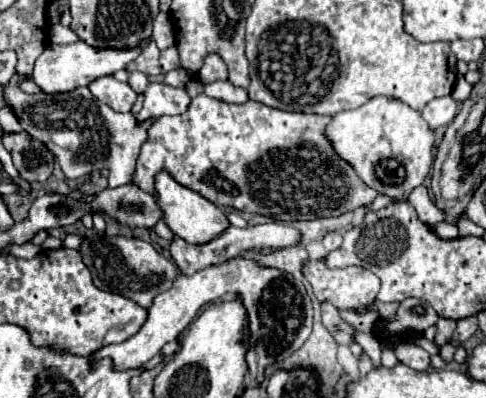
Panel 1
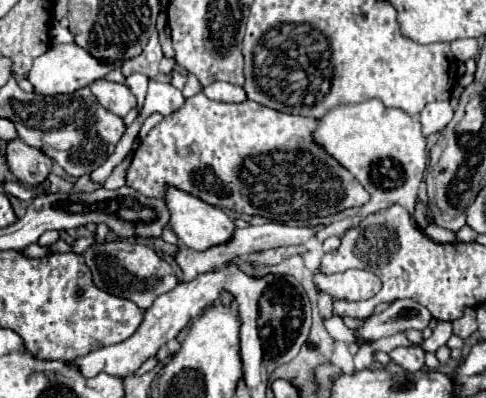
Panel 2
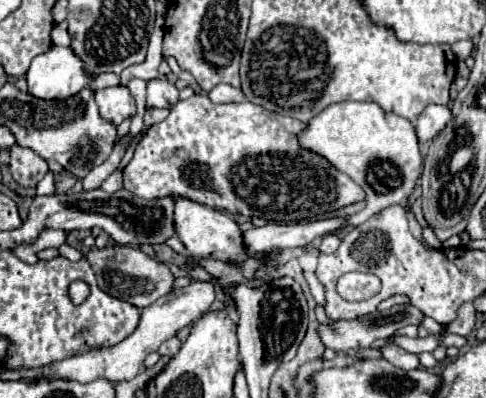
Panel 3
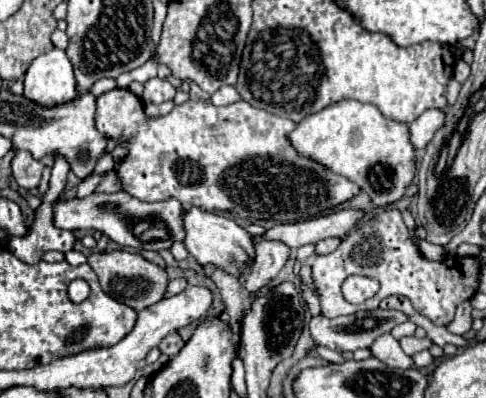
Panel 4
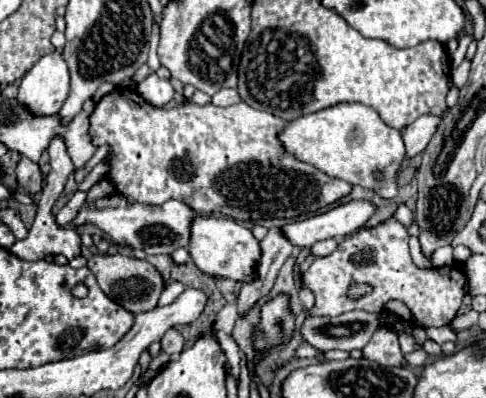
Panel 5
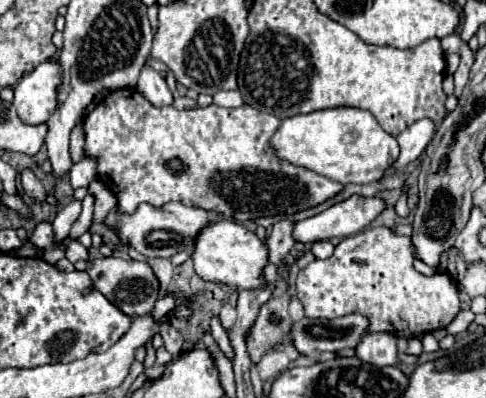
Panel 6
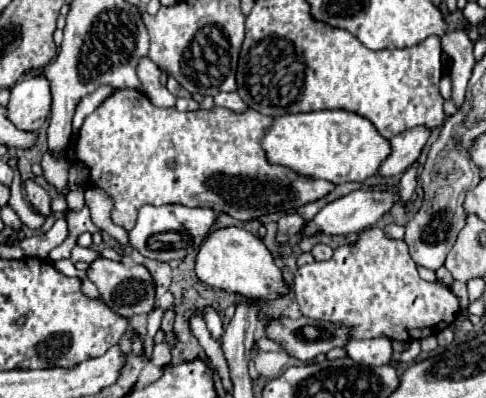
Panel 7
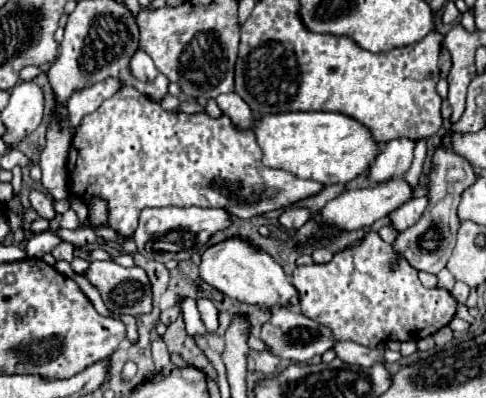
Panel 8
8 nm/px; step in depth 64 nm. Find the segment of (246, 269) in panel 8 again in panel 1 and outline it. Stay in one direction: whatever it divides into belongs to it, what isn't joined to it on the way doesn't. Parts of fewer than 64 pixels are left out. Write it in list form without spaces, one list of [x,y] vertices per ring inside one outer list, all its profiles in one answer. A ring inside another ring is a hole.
[[[168,172],[156,174],[154,190],[156,190],[156,200],[160,204],[160,210],[164,212],[164,222],[168,224],[168,228],[174,232],[174,236],[184,238],[190,244],[210,242],[212,238],[216,238],[230,226],[226,214],[216,204],[212,204],[210,200],[204,200],[204,196],[200,196],[198,192],[184,188],[176,180],[172,180],[172,176],[168,176]]]

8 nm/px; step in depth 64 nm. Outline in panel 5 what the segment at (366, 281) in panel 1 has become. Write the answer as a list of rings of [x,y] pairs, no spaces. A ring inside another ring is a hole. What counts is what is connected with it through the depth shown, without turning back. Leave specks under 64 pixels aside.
[[[364,282],[350,284],[350,288],[348,288],[348,296],[352,296],[352,300],[358,300],[360,296],[366,296],[368,292],[372,292],[372,286],[364,284]]]

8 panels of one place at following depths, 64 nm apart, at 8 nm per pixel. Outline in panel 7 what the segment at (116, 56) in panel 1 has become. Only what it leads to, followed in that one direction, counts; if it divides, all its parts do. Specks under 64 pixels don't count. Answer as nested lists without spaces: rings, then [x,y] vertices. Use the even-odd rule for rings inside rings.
[[[44,74],[24,76],[10,88],[8,118],[22,130],[38,130],[52,108],[52,92]]]

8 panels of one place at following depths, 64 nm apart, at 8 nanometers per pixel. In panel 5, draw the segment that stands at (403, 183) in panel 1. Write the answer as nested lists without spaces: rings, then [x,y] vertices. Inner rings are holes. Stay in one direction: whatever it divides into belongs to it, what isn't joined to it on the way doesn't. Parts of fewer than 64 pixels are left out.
[[[342,102],[320,112],[292,120],[280,132],[282,146],[302,162],[316,166],[328,176],[342,178],[350,184],[360,184],[380,198],[398,196],[398,176],[406,156],[402,130],[380,120],[374,108],[356,102]],[[448,245],[436,249],[430,262],[434,267],[451,266],[454,263],[453,247]]]

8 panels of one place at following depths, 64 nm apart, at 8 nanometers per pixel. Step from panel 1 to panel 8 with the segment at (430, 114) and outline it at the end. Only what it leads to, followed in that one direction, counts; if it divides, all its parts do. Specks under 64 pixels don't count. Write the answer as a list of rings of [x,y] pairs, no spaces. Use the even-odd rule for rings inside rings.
[[[396,138],[382,146],[376,162],[370,166],[368,176],[372,182],[386,182],[392,178],[400,178],[414,160],[414,148],[418,140]]]

